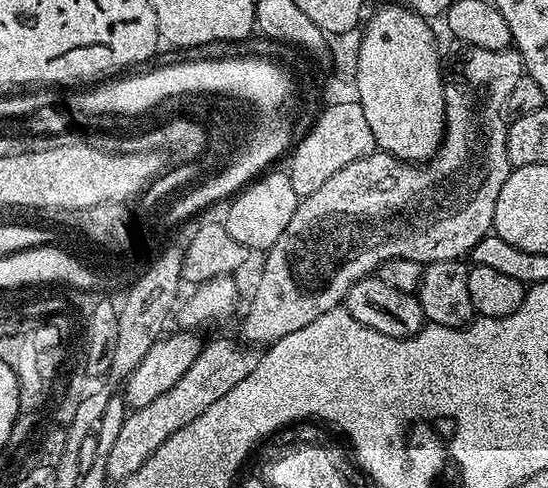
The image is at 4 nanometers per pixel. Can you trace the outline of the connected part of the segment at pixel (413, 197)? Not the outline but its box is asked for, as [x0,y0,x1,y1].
[242,46,525,346]

